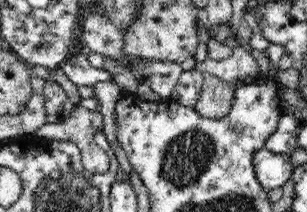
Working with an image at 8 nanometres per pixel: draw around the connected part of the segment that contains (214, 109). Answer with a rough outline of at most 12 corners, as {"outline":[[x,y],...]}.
{"outline":[[205,74],[200,101],[193,109],[208,119],[230,113],[244,81],[223,82]]}

